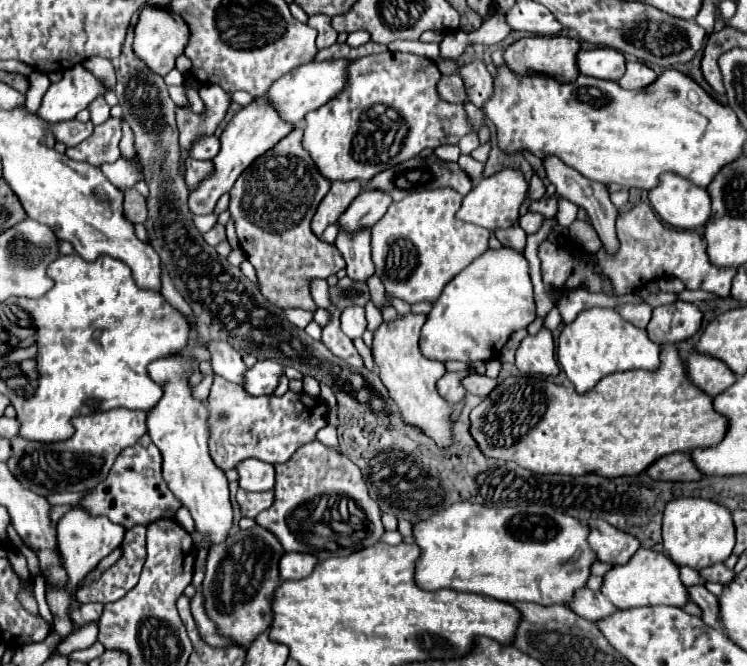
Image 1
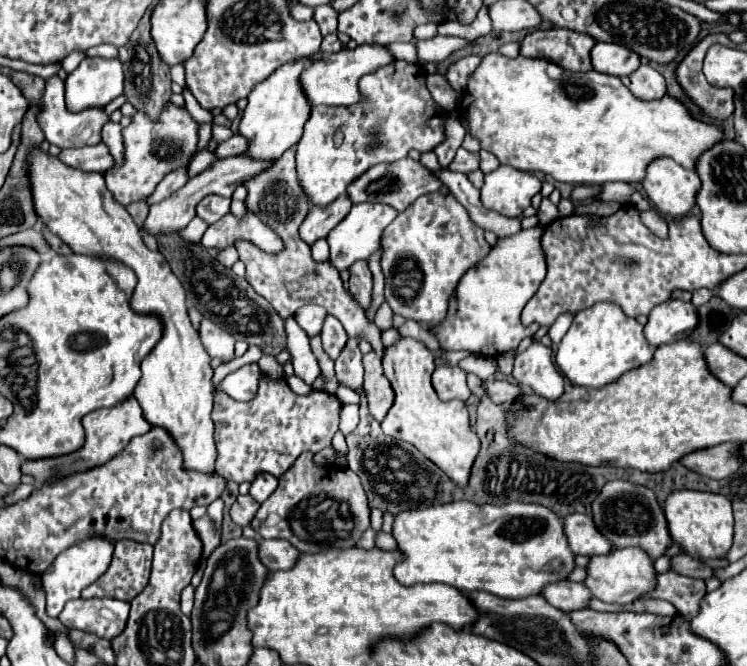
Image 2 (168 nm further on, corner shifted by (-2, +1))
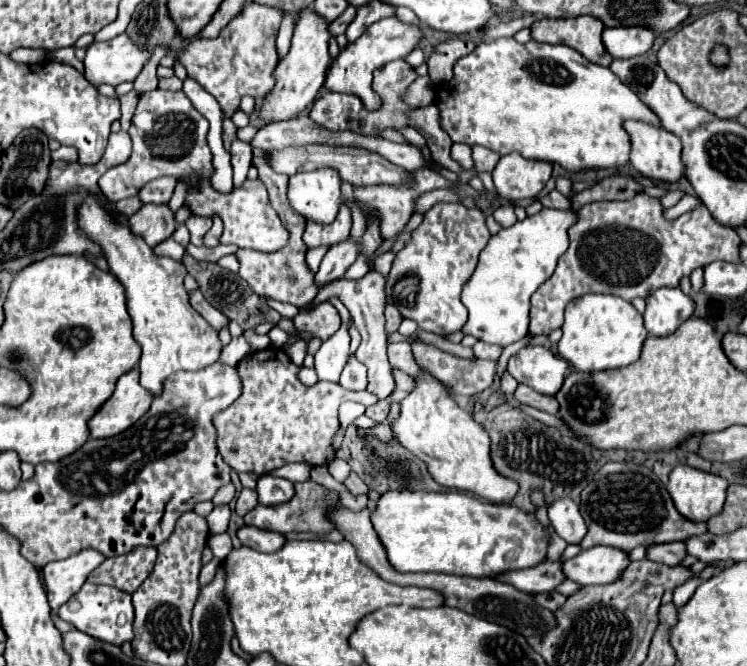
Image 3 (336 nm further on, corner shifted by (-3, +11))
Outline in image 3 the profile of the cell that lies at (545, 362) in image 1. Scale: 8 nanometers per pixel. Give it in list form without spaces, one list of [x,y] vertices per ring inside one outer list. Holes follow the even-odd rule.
[[[526,346],[508,362],[508,372],[518,382],[550,396],[560,390],[566,378],[566,370],[568,362],[552,354],[546,346]]]

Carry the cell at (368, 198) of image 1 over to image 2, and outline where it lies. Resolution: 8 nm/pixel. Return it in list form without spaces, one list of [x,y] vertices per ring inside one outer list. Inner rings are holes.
[[[363,202],[359,206],[353,206],[349,216],[327,236],[327,242],[331,248],[329,262],[341,272],[351,268],[353,262],[357,260],[367,260],[373,252],[377,252],[381,232],[385,230],[385,226],[389,226],[395,220],[395,216],[397,216],[397,210],[391,210],[391,206],[383,206],[383,204]]]

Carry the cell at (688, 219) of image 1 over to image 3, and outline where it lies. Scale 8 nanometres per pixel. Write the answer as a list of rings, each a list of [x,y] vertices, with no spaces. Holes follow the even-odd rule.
[[[628,120],[624,124],[624,128],[628,130],[630,140],[632,140],[630,164],[634,166],[636,172],[640,172],[642,176],[646,176],[650,180],[664,182],[664,184],[676,184],[684,176],[686,166],[682,162],[682,144],[674,134],[666,132],[664,128],[656,128],[656,126],[650,126],[644,122],[634,122],[634,120]]]

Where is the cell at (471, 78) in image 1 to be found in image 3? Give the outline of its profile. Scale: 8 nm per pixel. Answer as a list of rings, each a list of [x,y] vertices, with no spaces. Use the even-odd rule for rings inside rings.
[[[448,40],[442,42],[430,56],[428,60],[428,74],[432,78],[432,82],[448,82],[452,80],[452,68],[454,64],[464,58],[466,54],[470,54],[476,48],[474,42],[466,42],[466,40]]]

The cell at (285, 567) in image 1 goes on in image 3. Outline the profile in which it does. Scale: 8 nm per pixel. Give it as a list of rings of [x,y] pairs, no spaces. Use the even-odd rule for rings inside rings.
[[[256,526],[240,528],[238,538],[244,546],[248,546],[256,552],[264,552],[264,554],[272,554],[286,544],[286,536],[280,536],[280,532],[276,534],[276,532],[264,530],[264,528],[256,528]]]

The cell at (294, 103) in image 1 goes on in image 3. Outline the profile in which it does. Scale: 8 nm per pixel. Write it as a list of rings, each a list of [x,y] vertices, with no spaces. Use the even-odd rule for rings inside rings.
[[[384,18],[374,22],[356,42],[350,42],[344,50],[340,50],[340,54],[330,62],[328,72],[326,72],[326,82],[324,88],[330,92],[344,92],[344,94],[352,94],[352,96],[360,96],[362,104],[370,110],[380,108],[382,100],[380,96],[376,96],[376,92],[372,90],[372,72],[392,60],[404,58],[408,52],[414,50],[414,46],[420,40],[420,28],[410,26],[400,22],[398,18]]]

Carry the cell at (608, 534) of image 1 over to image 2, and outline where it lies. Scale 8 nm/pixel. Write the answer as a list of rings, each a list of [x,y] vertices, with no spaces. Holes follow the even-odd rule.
[[[567,514],[567,518],[563,518],[563,532],[573,554],[595,556],[613,550],[607,538],[603,538],[603,534],[595,530],[595,524],[591,522],[589,514]]]

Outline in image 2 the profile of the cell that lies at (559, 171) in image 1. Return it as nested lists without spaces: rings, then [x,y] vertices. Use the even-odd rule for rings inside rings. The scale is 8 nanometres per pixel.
[[[611,182],[611,184],[603,184],[601,186],[601,194],[597,196],[599,200],[617,200],[621,204],[627,204],[629,194],[633,194],[635,188],[631,184],[625,182]]]

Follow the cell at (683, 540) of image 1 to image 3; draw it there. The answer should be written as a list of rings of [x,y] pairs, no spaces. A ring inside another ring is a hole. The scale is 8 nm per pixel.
[[[684,464],[670,472],[668,492],[676,504],[676,510],[692,522],[706,522],[720,514],[724,508],[726,490],[728,482],[724,478]]]

